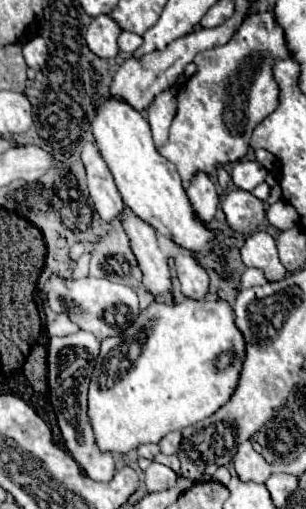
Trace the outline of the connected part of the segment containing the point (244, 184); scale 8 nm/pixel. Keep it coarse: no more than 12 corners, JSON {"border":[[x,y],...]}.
{"border":[[255,160],[237,162],[231,172],[233,184],[253,190],[267,176]]}

